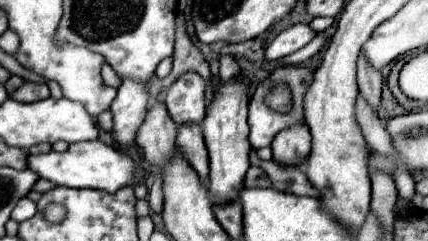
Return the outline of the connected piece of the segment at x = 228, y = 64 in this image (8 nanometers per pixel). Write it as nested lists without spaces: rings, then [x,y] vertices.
[[[221,56],[221,58],[219,58],[219,62],[220,82],[227,82],[227,80],[231,80],[231,78],[233,78],[233,76],[237,76],[237,74],[239,74],[239,70],[241,70],[233,56]]]

